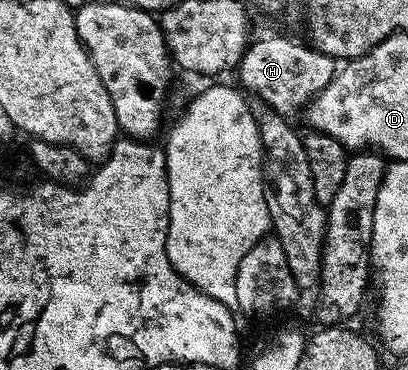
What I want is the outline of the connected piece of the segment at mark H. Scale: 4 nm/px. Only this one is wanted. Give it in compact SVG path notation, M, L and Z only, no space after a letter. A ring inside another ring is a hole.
M266 36L263 40L255 39L236 69L236 75L242 79L241 87L259 96L265 107L271 112L278 113L286 118L289 112L305 109L314 96L328 86L334 77L336 61L330 56L325 56L309 43L297 44L286 36Z

